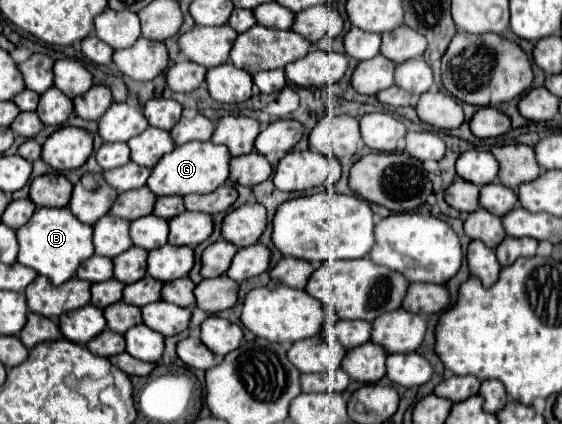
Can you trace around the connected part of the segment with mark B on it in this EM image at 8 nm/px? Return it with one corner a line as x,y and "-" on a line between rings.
36,208
32,218
16,230
16,238
20,246
16,260
58,286
70,280
82,260
88,260
88,256
94,254
92,226
76,220
68,208

